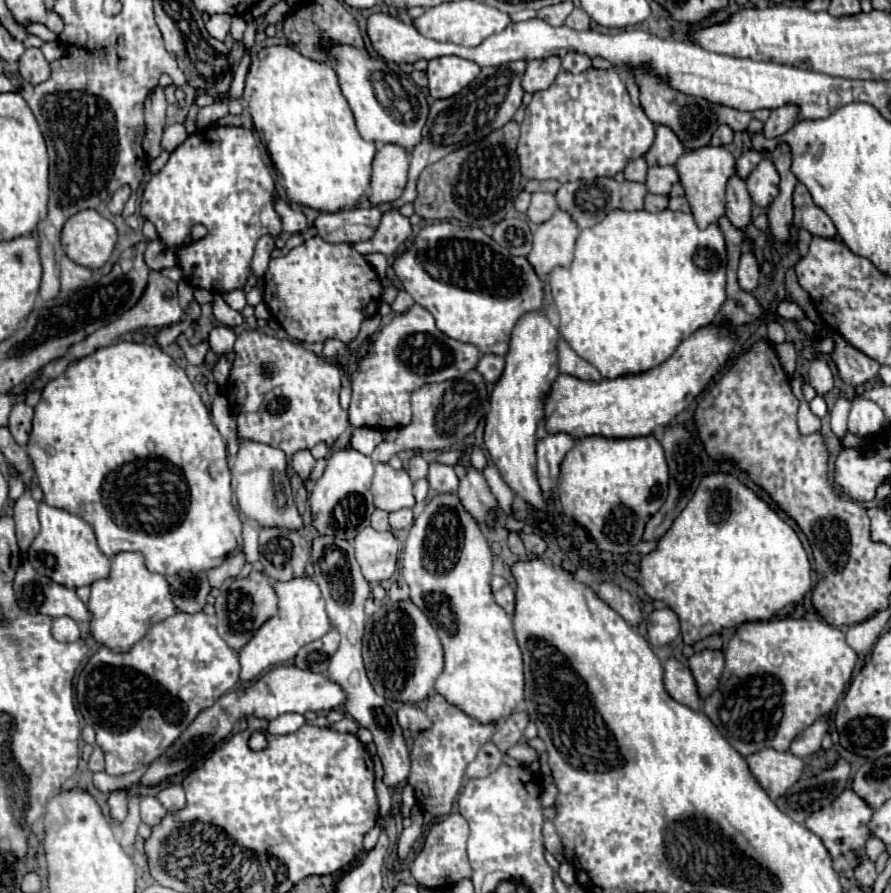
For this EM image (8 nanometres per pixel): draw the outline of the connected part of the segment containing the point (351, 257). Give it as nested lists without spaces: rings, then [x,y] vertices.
[[[313,236],[297,248],[289,250],[285,256],[271,258],[265,272],[263,302],[267,304],[273,318],[283,326],[283,330],[299,342],[325,342],[329,338],[335,338],[349,344],[351,340],[355,340],[361,322],[377,312],[381,304],[381,292],[383,286],[377,278],[377,272],[361,254],[357,254],[357,250],[353,250],[353,246],[329,244],[323,238]]]

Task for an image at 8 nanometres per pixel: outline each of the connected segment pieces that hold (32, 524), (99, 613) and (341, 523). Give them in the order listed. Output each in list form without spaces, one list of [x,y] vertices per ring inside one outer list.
[[[27,486],[23,496],[15,504],[15,524],[17,524],[17,540],[21,552],[25,552],[39,530],[39,518],[37,518],[37,502],[31,498],[31,488]]]
[[[119,552],[111,560],[111,574],[91,584],[91,598],[87,608],[91,614],[89,626],[93,638],[113,652],[131,650],[153,624],[177,612],[177,606],[173,606],[169,582],[163,574],[149,572],[145,568],[143,554],[137,552]]]
[[[343,448],[329,456],[327,468],[323,476],[315,482],[311,502],[313,526],[319,534],[333,534],[345,540],[353,540],[359,530],[369,526],[369,518],[375,510],[373,494],[371,494],[371,480],[373,480],[373,462],[369,456],[353,450]]]

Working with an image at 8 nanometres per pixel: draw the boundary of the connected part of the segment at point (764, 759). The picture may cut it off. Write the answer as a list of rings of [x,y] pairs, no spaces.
[[[759,750],[757,754],[749,754],[745,762],[753,778],[771,800],[777,800],[781,794],[785,794],[785,790],[793,786],[803,772],[803,760],[791,752]]]

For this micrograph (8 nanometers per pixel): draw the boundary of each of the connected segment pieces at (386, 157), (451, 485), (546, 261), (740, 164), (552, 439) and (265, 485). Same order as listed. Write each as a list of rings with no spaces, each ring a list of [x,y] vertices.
[[[397,144],[379,146],[373,160],[371,176],[371,204],[381,206],[397,200],[407,184],[409,152]]]
[[[439,462],[429,464],[427,482],[433,492],[453,492],[455,494],[457,486],[459,486],[459,478],[457,478],[453,466],[439,464]]]
[[[557,210],[549,222],[537,226],[533,234],[533,250],[527,256],[535,272],[547,276],[557,266],[569,266],[577,234],[579,226],[569,218],[569,214],[565,214],[565,210]]]
[[[743,150],[743,154],[741,154],[741,158],[737,160],[737,174],[741,176],[741,178],[747,178],[749,176],[749,172],[761,162],[765,158],[765,152],[757,152],[757,150]]]
[[[547,434],[537,442],[537,476],[539,484],[545,490],[545,498],[555,496],[559,464],[565,454],[573,448],[575,440],[569,434]]]
[[[239,438],[239,452],[235,456],[231,474],[237,480],[235,496],[243,516],[261,522],[261,526],[279,526],[289,530],[303,528],[303,520],[297,512],[295,498],[291,492],[291,482],[287,476],[287,456],[283,450],[247,438]]]

